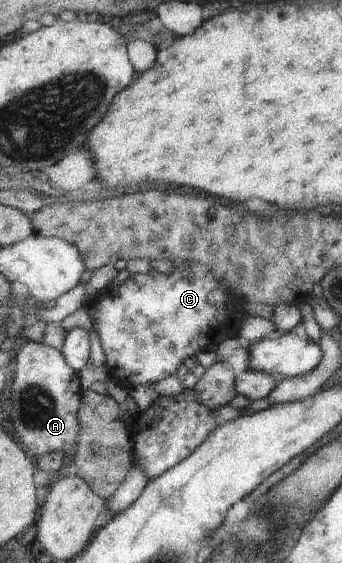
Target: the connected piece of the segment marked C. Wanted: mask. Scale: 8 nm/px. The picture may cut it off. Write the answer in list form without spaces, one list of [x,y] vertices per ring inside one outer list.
[[[179,260],[172,263],[172,273],[164,274],[153,269],[146,273],[131,273],[122,283],[113,280],[102,291],[102,297],[94,306],[93,327],[107,352],[107,366],[113,378],[126,380],[128,387],[134,383],[154,385],[177,374],[183,364],[190,363],[191,356],[205,351],[207,346],[213,346],[215,332],[219,334],[221,324],[227,324],[223,318],[229,318],[231,310],[241,310],[241,300],[235,300],[231,292],[227,292],[225,298],[225,288],[209,266],[195,260],[183,262],[186,264],[183,268],[179,266]]]

